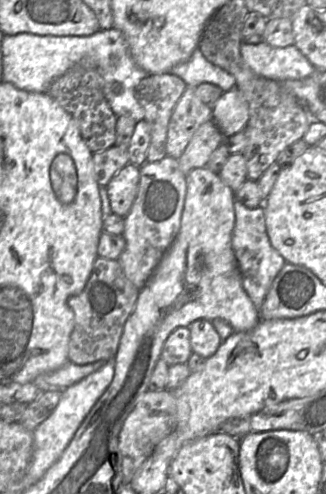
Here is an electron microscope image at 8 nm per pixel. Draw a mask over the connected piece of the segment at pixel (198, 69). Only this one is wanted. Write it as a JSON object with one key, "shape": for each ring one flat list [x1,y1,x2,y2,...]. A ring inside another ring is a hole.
{"shape":[[199,48,195,49,188,61,174,66,169,73,179,76,192,87,201,83,211,83,219,86,224,92,236,88,235,77,209,62]]}

